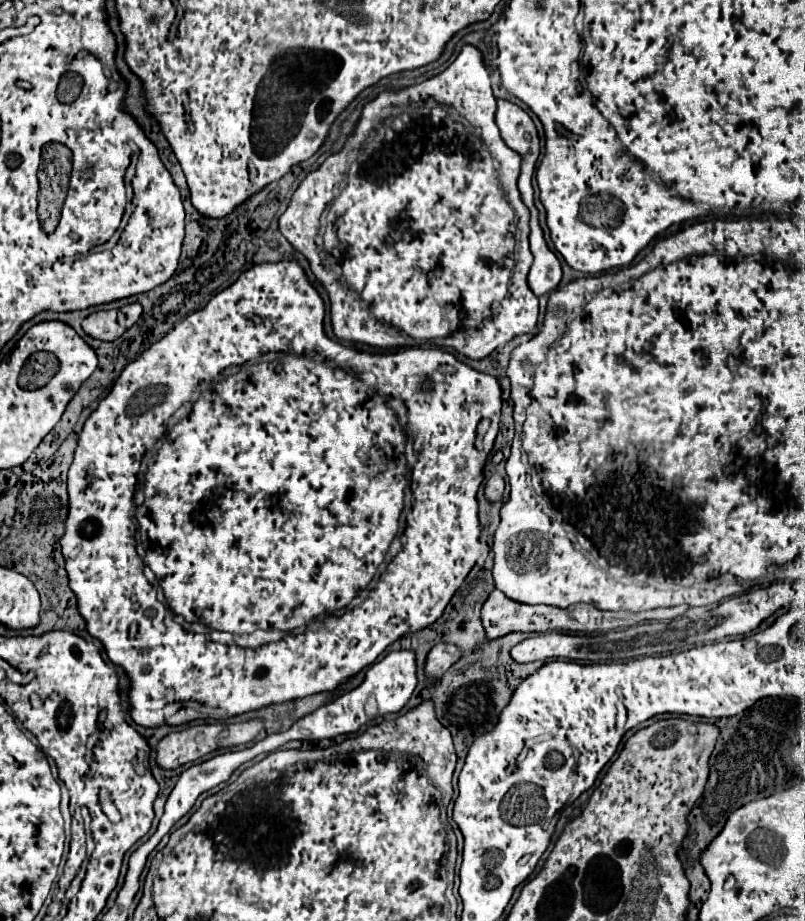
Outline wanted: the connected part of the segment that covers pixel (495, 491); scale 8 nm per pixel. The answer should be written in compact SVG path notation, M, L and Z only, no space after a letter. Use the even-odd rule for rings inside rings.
M494 474L488 482L486 482L486 498L490 502L498 502L502 498L504 492L504 478L500 474Z

